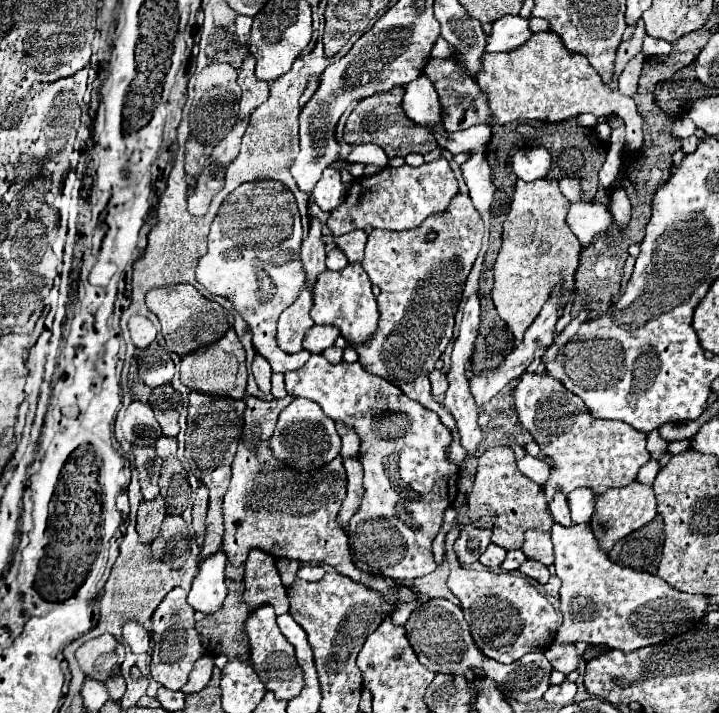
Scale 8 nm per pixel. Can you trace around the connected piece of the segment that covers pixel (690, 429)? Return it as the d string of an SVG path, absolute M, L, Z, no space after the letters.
M701 417L695 421L679 421L679 423L667 423L659 427L659 435L671 443L671 441L691 441L695 433L701 429L703 421Z

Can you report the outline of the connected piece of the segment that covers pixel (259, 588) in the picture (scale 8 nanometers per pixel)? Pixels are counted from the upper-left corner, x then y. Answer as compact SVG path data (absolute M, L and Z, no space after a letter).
M253 549L245 561L243 601L247 603L249 611L255 611L263 605L271 605L277 615L289 611L287 589L281 583L275 559L265 551Z

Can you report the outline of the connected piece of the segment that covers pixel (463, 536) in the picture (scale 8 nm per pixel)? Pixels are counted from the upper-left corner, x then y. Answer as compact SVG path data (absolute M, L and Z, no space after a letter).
M467 525L459 531L459 537L455 541L455 553L461 565L469 565L481 557L481 553L491 543L491 531L489 529L477 529L473 525Z

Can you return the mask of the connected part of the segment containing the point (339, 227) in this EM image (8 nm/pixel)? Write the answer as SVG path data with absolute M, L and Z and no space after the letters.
M443 157L423 163L421 167L385 167L373 177L359 177L351 183L347 199L331 213L327 227L333 235L345 235L355 229L363 229L365 225L389 231L415 229L429 215L443 213L457 191L457 179Z

